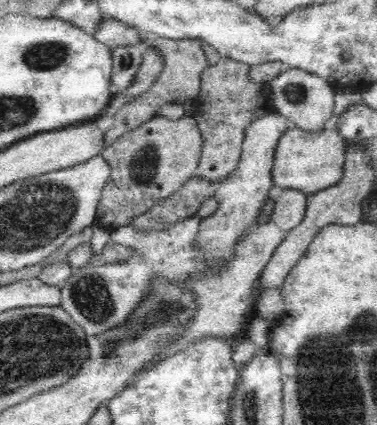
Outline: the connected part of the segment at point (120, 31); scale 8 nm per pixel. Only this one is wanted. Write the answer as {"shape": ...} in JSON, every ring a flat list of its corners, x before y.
{"shape":[[115,18,101,20,93,36,111,50,121,46,140,45,139,32]]}

